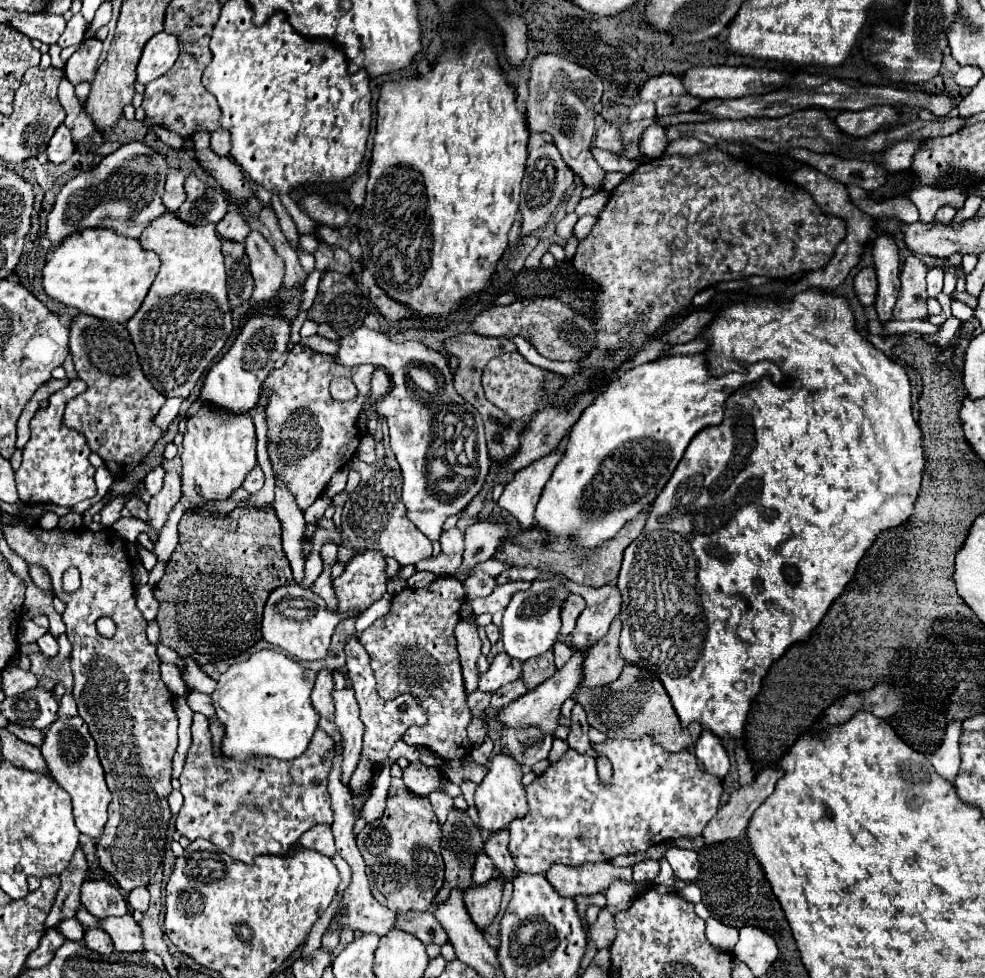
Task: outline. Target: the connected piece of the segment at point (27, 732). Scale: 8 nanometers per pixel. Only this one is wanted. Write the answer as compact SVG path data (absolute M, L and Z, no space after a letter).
M8 723L8 729L10 729L10 733L14 733L18 739L22 739L22 741L26 741L26 743L30 743L30 745L40 747L42 741L44 741L44 733L38 731L38 729L34 729L34 727L20 727L20 725L14 725L14 723Z

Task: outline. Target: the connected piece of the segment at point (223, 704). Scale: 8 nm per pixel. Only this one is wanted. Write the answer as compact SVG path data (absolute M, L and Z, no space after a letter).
M262 649L250 659L234 663L220 675L212 705L218 721L224 725L222 753L236 761L256 757L274 757L292 761L300 757L316 731L318 715L310 703L316 673L300 667L280 651Z

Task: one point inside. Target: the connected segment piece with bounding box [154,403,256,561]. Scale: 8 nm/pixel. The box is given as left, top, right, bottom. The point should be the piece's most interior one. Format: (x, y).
(219, 448)

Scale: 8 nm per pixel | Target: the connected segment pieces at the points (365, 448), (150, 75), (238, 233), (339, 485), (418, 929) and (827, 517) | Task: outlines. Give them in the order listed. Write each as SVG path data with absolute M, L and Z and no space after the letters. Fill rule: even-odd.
M366 433L358 445L358 459L366 461L366 463L374 463L376 461L376 453L374 453L374 437L370 433Z
M166 31L154 35L142 51L142 59L136 69L138 83L148 85L150 81L168 73L170 67L174 65L174 61L178 59L178 53L180 53L180 45L174 35L170 35Z
M230 209L222 221L216 223L216 233L226 237L226 239L232 239L232 241L240 241L244 243L246 235L250 233L250 225L246 221L246 217L238 211L238 209Z
M344 466L340 471L337 471L330 480L328 487L325 489L322 497L333 498L336 494L345 489L348 478L348 469Z
M408 911L398 915L394 927L414 933L418 939L422 939L422 943L438 943L442 945L444 941L448 941L446 931L440 927L440 923L436 921L436 917L430 911Z
M810 287L790 299L748 297L746 301L728 303L720 308L718 315L704 327L702 333L704 335L700 335L700 339L704 337L708 343L704 355L710 375L726 375L732 371L742 371L758 361L772 361L780 367L786 379L782 381L784 385L778 387L772 379L768 379L770 375L764 375L762 379L736 389L726 399L724 421L720 425L702 429L690 441L680 467L676 467L672 479L668 481L668 487L664 487L664 491L652 503L642 533L624 551L622 571L618 577L618 589L622 595L620 657L626 665L644 667L662 681L672 705L676 707L682 727L688 727L696 721L704 729L708 727L720 739L726 739L726 735L734 735L732 739L738 739L744 735L750 705L758 695L762 679L774 659L780 657L792 643L806 641L808 635L818 627L832 601L854 577L858 561L874 543L876 535L884 529L904 523L912 515L924 469L924 453L922 431L912 415L912 385L906 369L894 363L858 333L850 301L842 295Z

